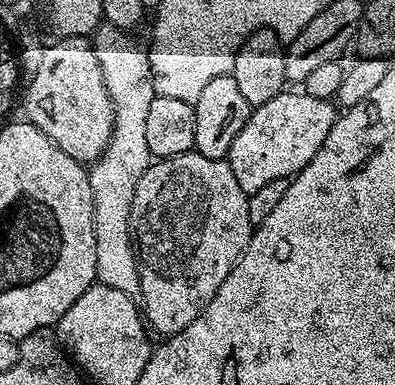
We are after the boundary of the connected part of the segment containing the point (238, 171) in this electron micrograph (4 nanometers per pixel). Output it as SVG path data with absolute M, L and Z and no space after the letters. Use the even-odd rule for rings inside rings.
M282 92L275 100L252 107L249 119L243 128L239 128L239 136L231 140L227 161L245 194L259 192L259 188L271 184L271 180L292 179L304 166L311 164L315 152L323 148L331 124L337 119L338 107L330 99L316 98L304 92L289 93Z

